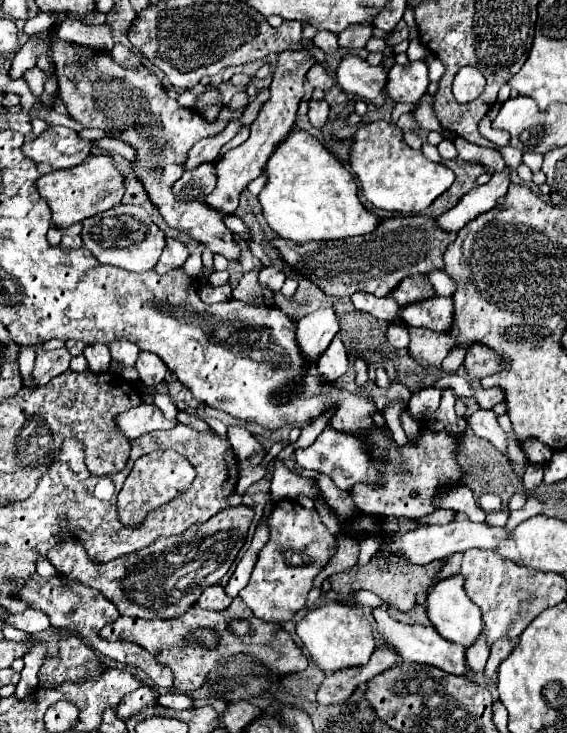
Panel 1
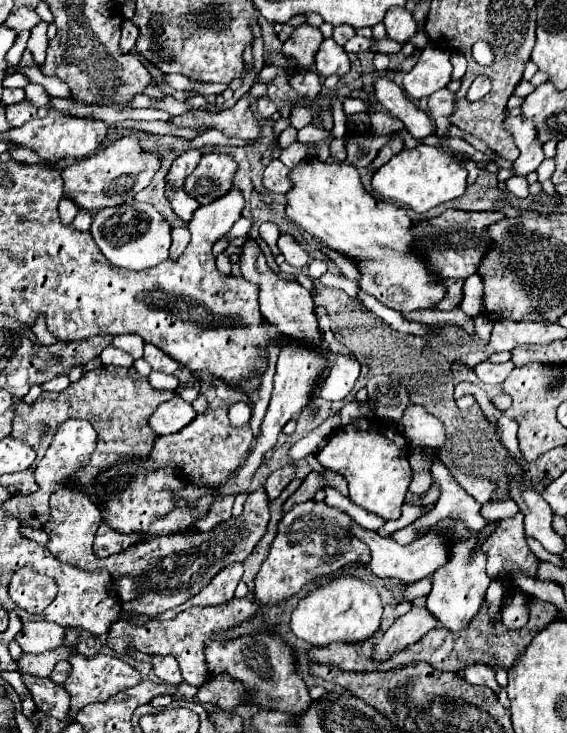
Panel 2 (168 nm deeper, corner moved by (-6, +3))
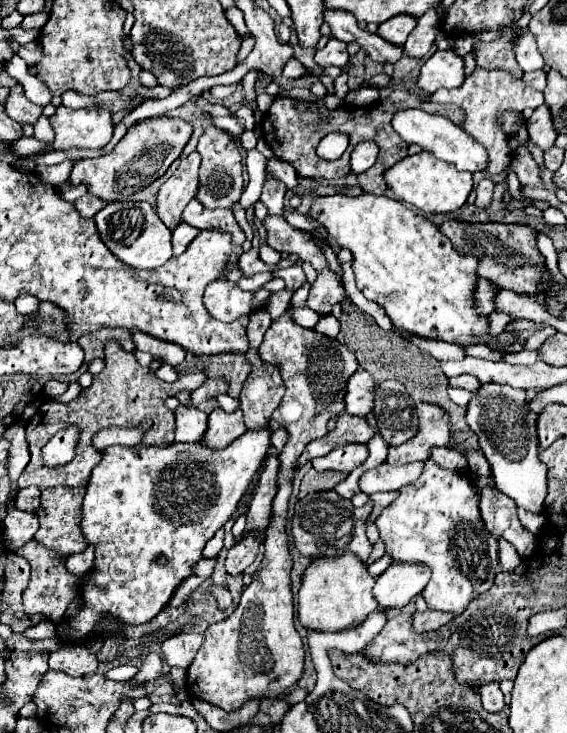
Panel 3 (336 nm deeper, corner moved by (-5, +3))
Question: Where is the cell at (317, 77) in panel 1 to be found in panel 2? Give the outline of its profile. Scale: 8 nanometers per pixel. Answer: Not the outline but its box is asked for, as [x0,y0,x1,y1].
[315,39,349,75]

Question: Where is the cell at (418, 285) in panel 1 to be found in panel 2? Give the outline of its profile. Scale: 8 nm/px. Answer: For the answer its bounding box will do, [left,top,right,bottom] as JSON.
[435,279,463,311]

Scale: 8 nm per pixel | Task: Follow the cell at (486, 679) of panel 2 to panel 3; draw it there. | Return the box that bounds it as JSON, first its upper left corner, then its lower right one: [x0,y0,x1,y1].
[480,683,506,713]

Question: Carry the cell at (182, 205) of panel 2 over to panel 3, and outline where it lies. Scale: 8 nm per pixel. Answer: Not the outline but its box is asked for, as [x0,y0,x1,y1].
[182,199,246,245]

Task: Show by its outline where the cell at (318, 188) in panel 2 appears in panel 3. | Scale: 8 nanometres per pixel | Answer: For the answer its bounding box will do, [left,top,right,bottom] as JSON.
[310,193,524,355]

